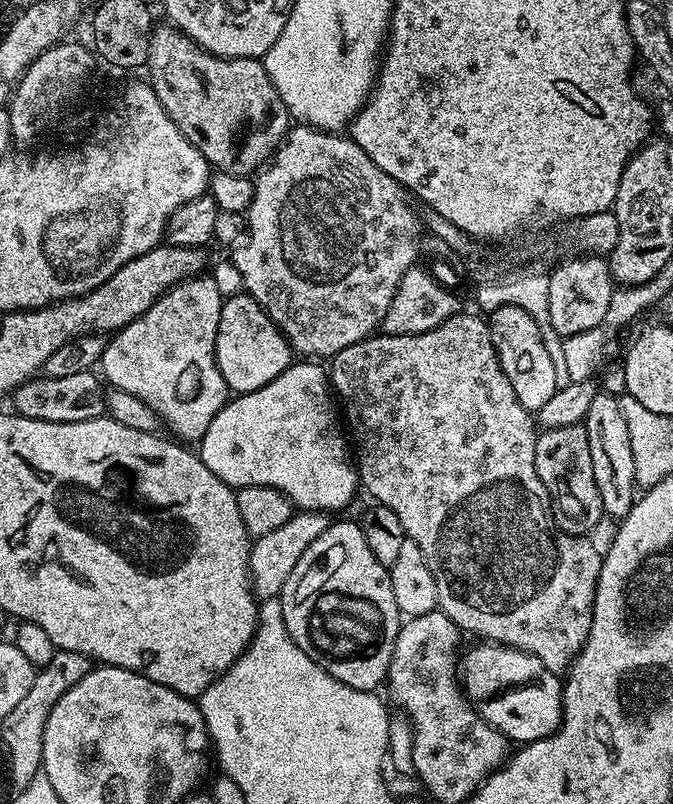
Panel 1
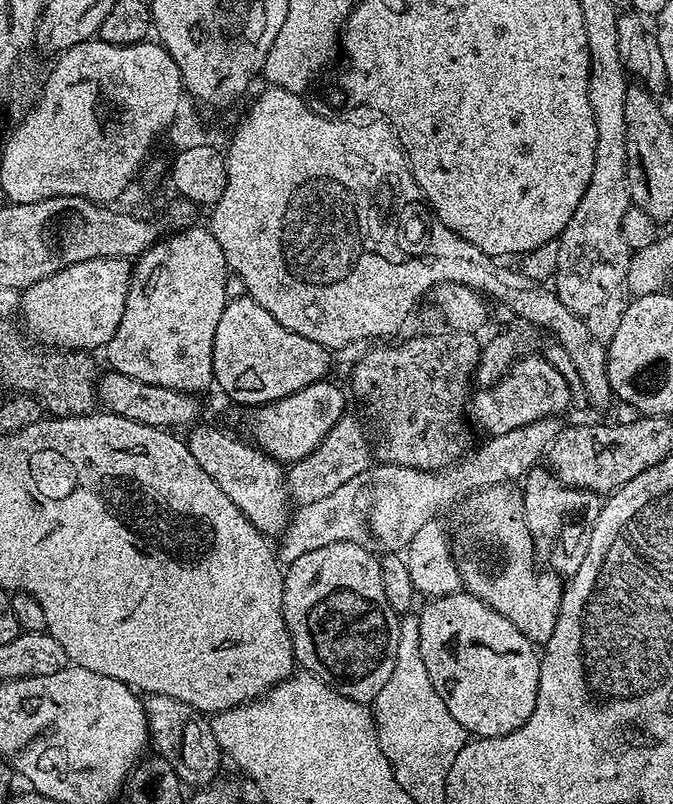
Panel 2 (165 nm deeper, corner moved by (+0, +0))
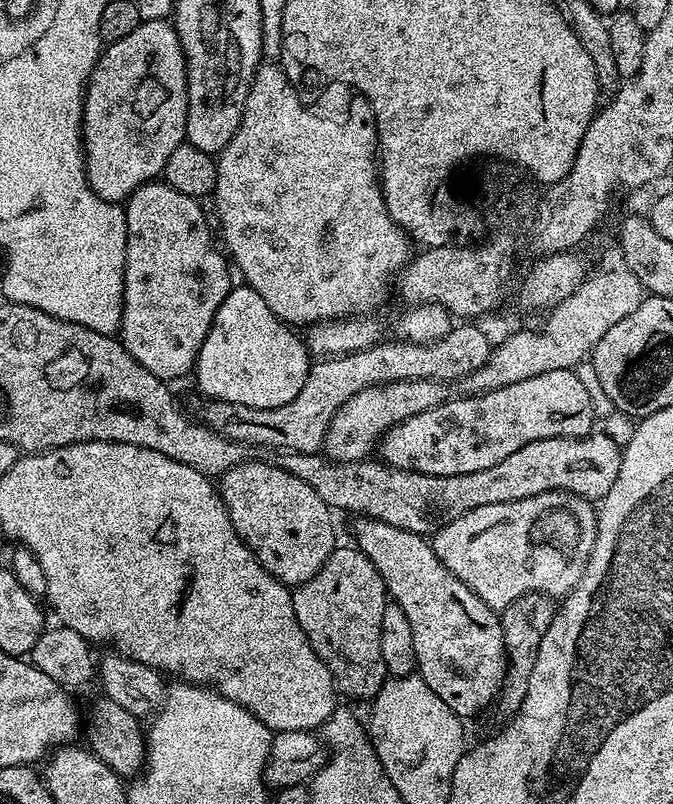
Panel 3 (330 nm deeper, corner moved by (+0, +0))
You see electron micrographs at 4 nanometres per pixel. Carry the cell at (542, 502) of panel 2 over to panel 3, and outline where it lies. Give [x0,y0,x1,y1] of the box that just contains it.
[498,594,557,714]

